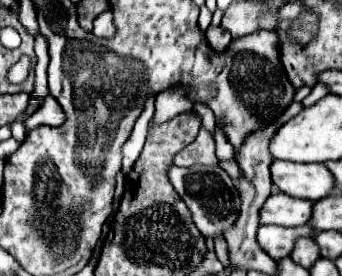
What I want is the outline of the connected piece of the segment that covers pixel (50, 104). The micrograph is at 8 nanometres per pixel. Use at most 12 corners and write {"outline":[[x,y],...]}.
{"outline":[[47,97],[37,113],[25,119],[27,129],[37,125],[59,127],[63,109]]}

